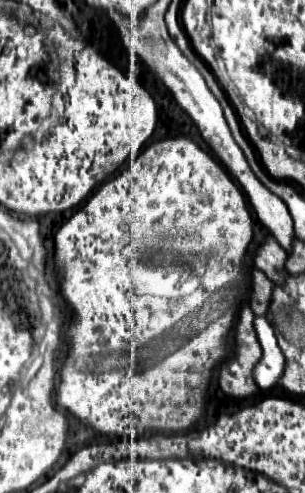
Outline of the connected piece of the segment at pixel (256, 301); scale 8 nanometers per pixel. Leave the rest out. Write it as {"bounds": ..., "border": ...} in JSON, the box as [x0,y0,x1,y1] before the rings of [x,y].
{"bounds":[250,269,272,315],"border":[[[258,269],[252,271],[252,285],[250,285],[250,307],[256,315],[264,315],[270,303],[270,291],[272,291],[272,281]]]}

